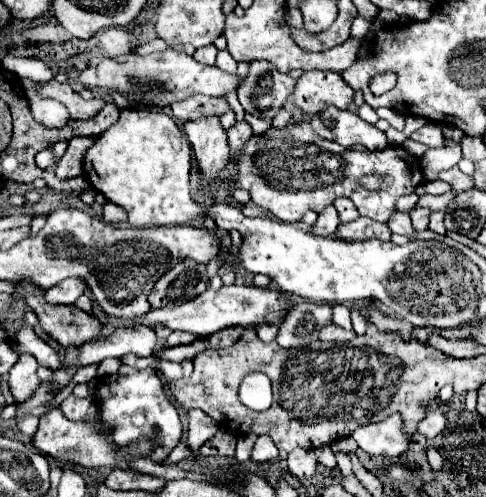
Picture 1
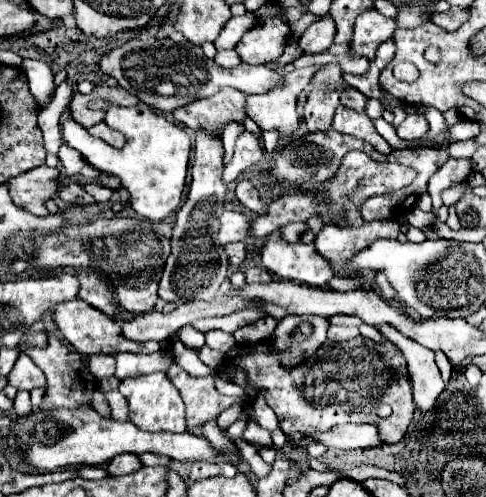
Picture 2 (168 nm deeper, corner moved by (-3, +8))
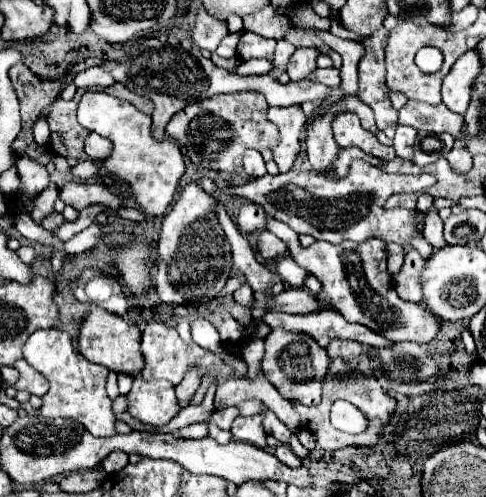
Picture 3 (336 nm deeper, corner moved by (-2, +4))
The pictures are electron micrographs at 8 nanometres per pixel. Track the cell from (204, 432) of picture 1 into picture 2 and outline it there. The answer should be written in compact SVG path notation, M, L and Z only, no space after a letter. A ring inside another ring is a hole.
M197 460L191 468L189 480L201 480L201 478L209 478L209 476L217 476L219 474L219 464L213 462L201 462Z

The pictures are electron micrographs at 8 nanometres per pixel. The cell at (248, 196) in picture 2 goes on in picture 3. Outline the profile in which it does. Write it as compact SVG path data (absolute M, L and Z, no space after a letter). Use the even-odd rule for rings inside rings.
M270 218L268 228L288 244L288 252L296 260L296 264L314 274L322 282L322 290L316 294L316 298L322 304L330 304L330 310L342 314L346 322L364 324L372 332L384 336L390 342L414 340L420 344L428 344L440 332L438 316L434 316L428 308L420 304L404 302L396 294L392 276L386 270L386 248L384 248L386 242L382 240L366 240L362 244L314 242L310 248L302 248L298 244L296 232L292 232L290 226L284 226L282 222Z

